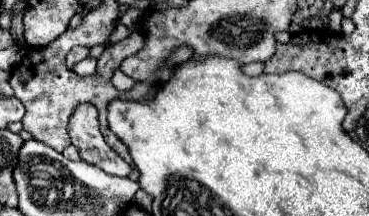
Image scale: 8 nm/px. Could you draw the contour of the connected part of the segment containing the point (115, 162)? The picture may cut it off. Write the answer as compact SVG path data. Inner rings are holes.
M79 105L69 119L67 131L85 163L97 165L101 171L117 177L127 177L131 173L131 167L105 143L97 123L97 109L93 105Z

